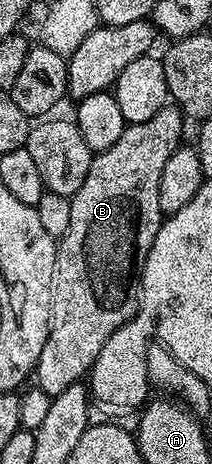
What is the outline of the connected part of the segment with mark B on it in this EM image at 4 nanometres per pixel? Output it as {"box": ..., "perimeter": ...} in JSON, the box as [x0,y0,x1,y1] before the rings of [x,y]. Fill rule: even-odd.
{"box":[35,103,182,399],"perimeter":[[[170,103],[151,115],[147,123],[126,124],[118,142],[94,156],[87,179],[83,179],[83,187],[79,187],[71,199],[71,227],[67,227],[57,247],[53,319],[35,370],[36,388],[42,389],[51,399],[67,391],[67,387],[78,384],[92,370],[99,351],[103,351],[103,343],[107,343],[119,326],[137,314],[141,302],[141,272],[163,220],[159,207],[159,179],[163,179],[167,159],[171,159],[177,146],[182,144],[181,121],[181,110]]]}

